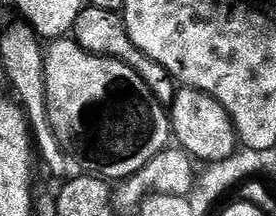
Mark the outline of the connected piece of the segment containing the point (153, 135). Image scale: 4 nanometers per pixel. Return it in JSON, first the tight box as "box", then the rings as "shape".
{"box":[43,38,173,181],"shape":[[[74,38],[52,39],[43,56],[46,122],[59,143],[87,166],[84,168],[108,181],[130,180],[167,150],[173,139],[168,108],[155,100],[147,82],[128,63],[94,55]]]}

